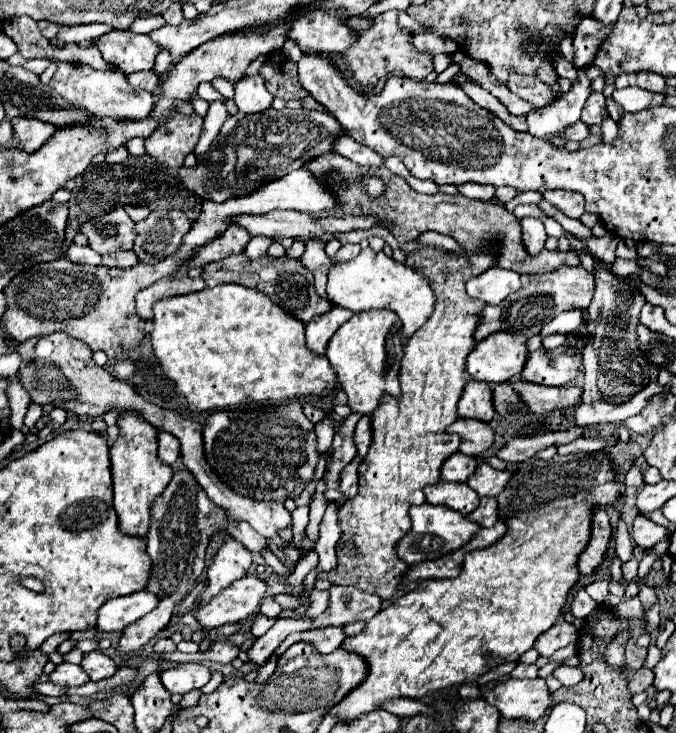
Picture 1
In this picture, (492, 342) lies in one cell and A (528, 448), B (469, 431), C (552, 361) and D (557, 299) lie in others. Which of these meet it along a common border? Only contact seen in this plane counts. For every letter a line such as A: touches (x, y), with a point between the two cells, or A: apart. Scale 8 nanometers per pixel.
A: apart
B: apart
C: touches (524, 364)
D: touches (502, 331)

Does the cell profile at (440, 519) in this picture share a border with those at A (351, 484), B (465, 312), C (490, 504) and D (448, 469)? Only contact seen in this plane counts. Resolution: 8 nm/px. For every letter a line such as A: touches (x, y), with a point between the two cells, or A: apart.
A: apart
B: touches (406, 534)
C: touches (474, 521)
D: apart

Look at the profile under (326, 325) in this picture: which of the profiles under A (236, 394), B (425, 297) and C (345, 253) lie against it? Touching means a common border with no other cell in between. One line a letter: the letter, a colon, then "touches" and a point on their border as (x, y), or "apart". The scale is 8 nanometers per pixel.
A: touches (308, 347)
B: touches (344, 307)
C: apart

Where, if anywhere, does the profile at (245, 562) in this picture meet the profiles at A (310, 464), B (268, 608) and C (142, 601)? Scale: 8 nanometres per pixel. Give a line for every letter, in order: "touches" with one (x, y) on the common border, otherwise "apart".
A: apart
B: apart
C: apart

